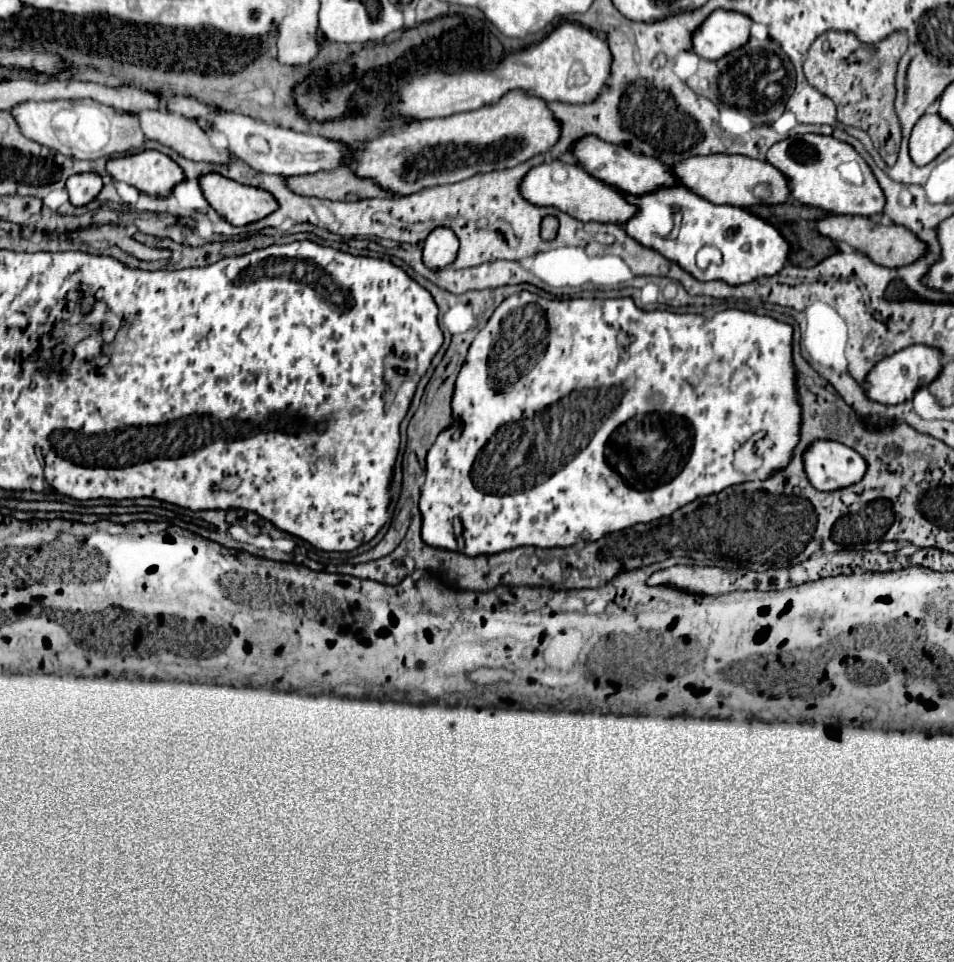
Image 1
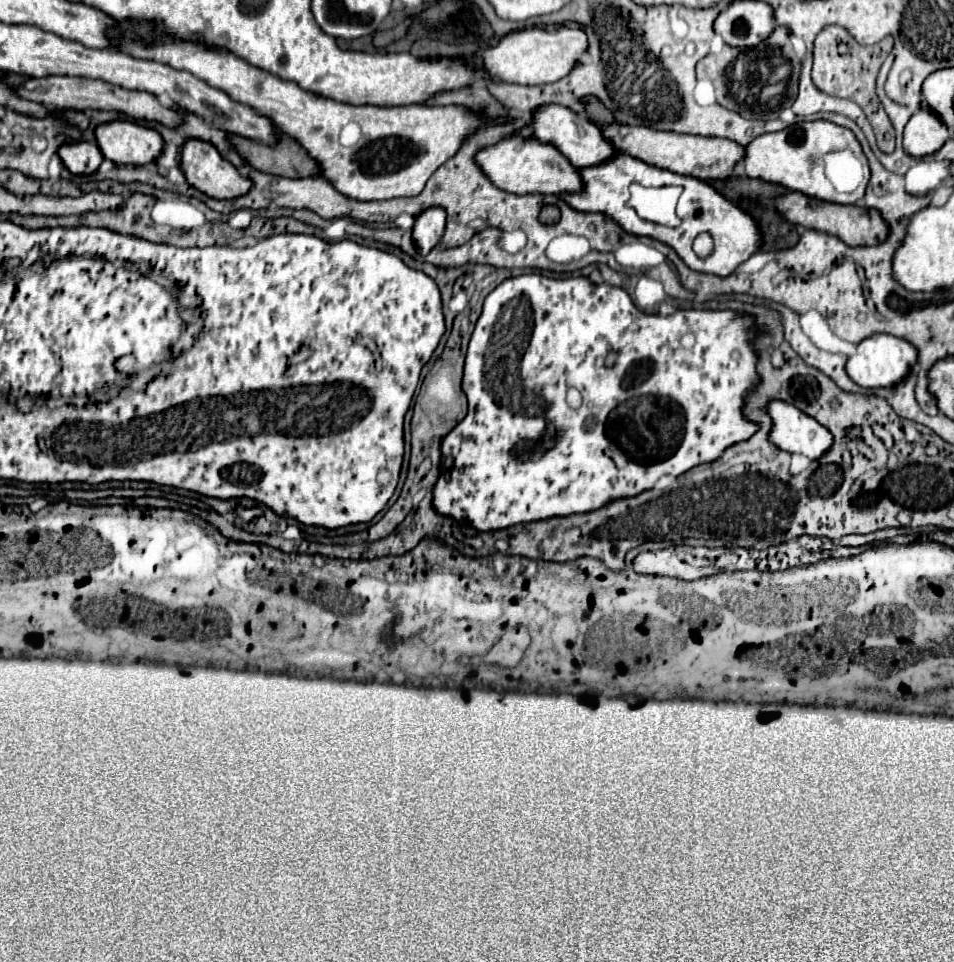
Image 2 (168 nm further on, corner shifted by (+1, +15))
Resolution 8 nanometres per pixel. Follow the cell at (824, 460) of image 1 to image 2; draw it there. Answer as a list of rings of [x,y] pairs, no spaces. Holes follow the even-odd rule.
[[[771,400],[765,404],[765,410],[773,422],[769,440],[777,448],[791,454],[799,452],[815,460],[833,444],[833,436],[829,434],[829,430],[817,424],[813,418],[805,416],[795,406],[783,400]]]

